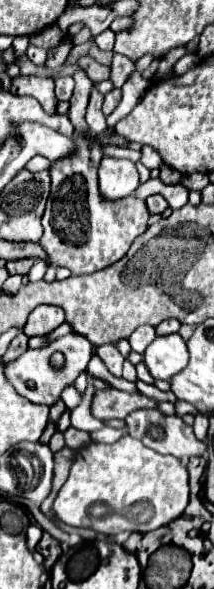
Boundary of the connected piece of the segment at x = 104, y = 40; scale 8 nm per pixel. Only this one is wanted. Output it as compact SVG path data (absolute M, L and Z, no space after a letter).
M103 31L101 35L95 37L95 43L101 51L111 51L113 43L115 43L115 33L113 31Z

